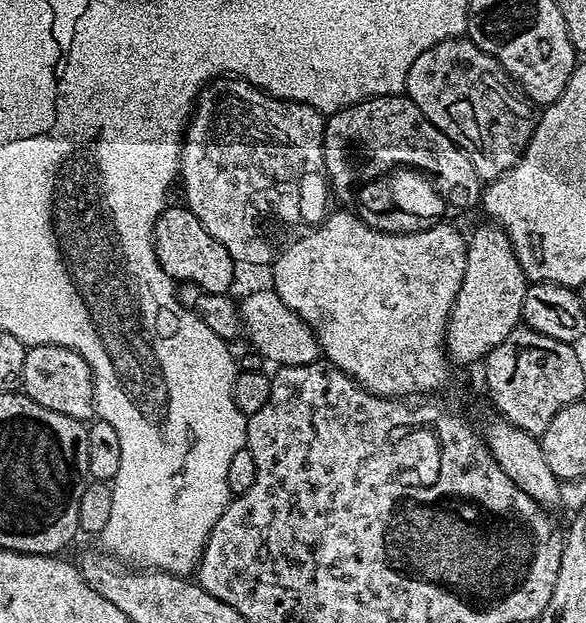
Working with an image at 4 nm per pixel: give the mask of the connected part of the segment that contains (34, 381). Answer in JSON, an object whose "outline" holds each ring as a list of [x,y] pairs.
{"outline":[[[31,345],[25,350],[20,388],[25,396],[35,399],[39,407],[51,407],[59,415],[71,415],[71,419],[88,422],[94,416],[93,376],[91,367],[75,351],[58,345]]]}

